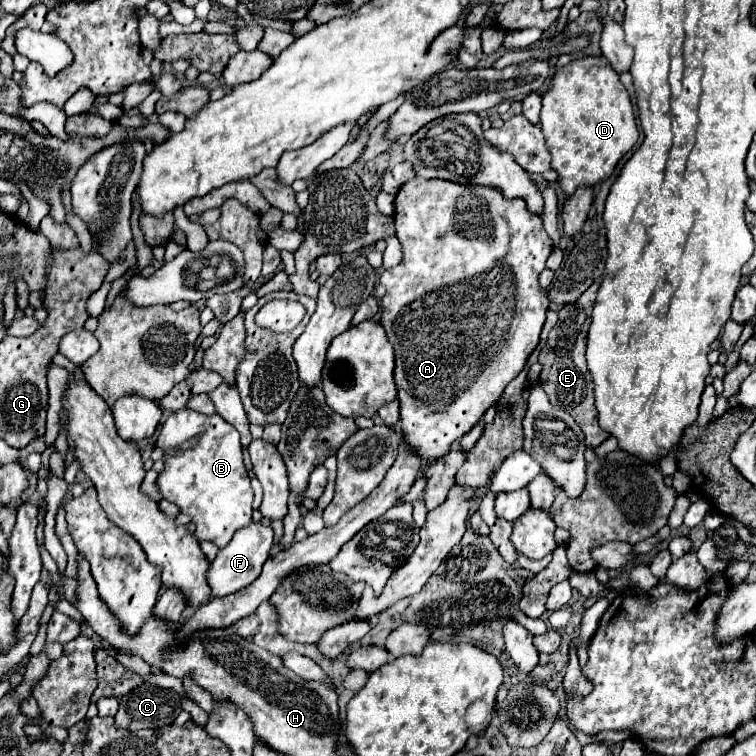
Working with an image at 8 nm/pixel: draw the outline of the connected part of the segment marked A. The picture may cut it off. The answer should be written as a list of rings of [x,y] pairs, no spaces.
[[[415,176],[399,188],[395,196],[393,220],[397,224],[397,238],[403,246],[403,260],[381,274],[379,282],[387,288],[387,294],[381,300],[381,324],[385,326],[387,336],[395,348],[395,384],[401,402],[401,432],[425,460],[433,460],[447,454],[449,446],[479,422],[485,410],[499,400],[505,386],[525,368],[527,358],[537,348],[539,334],[545,322],[545,312],[549,308],[549,300],[545,296],[545,290],[539,286],[537,278],[545,270],[545,262],[553,246],[551,238],[543,230],[541,218],[527,208],[523,198],[505,198],[501,190],[493,186],[459,184],[449,180],[425,180]]]

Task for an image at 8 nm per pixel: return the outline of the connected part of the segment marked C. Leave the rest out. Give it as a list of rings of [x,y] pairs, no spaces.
[[[143,682],[119,700],[115,726],[125,730],[169,726],[181,712],[181,696],[175,690]]]

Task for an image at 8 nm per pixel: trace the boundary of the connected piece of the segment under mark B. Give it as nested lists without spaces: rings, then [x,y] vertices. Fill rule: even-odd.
[[[191,408],[171,414],[157,436],[157,446],[163,450],[163,470],[157,476],[157,490],[161,496],[179,506],[181,514],[191,516],[195,524],[195,538],[199,542],[213,542],[223,548],[235,530],[251,522],[253,490],[249,474],[241,458],[241,442],[237,430],[229,426],[219,414],[205,416]],[[201,434],[201,440],[191,450],[181,450],[181,444]]]

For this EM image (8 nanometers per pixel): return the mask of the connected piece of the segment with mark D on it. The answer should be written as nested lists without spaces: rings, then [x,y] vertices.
[[[583,56],[571,60],[567,66],[561,66],[553,74],[549,90],[541,98],[541,128],[553,156],[551,166],[559,174],[559,184],[567,196],[573,194],[577,186],[595,186],[611,176],[621,156],[627,154],[639,138],[629,92],[621,84],[619,74],[609,66],[609,60],[603,56]]]

